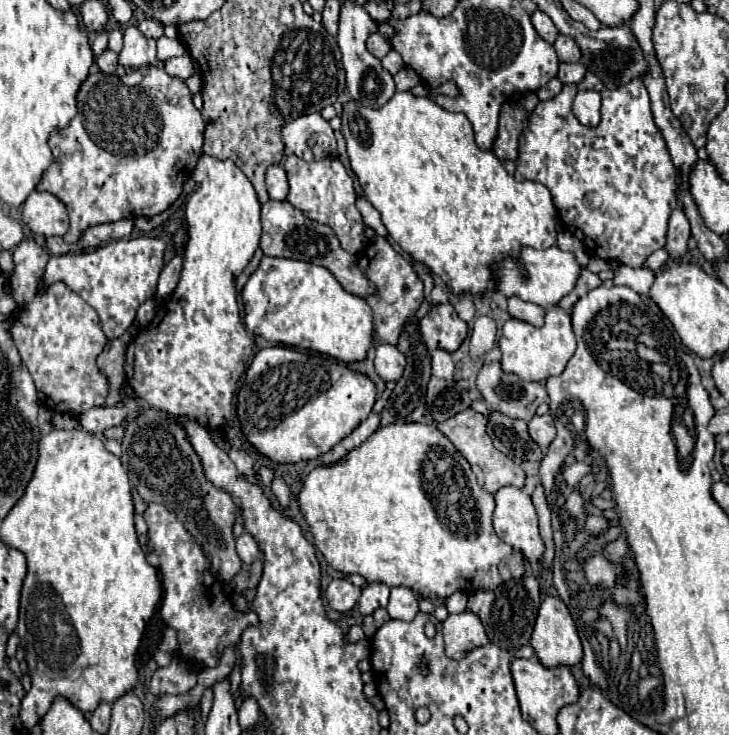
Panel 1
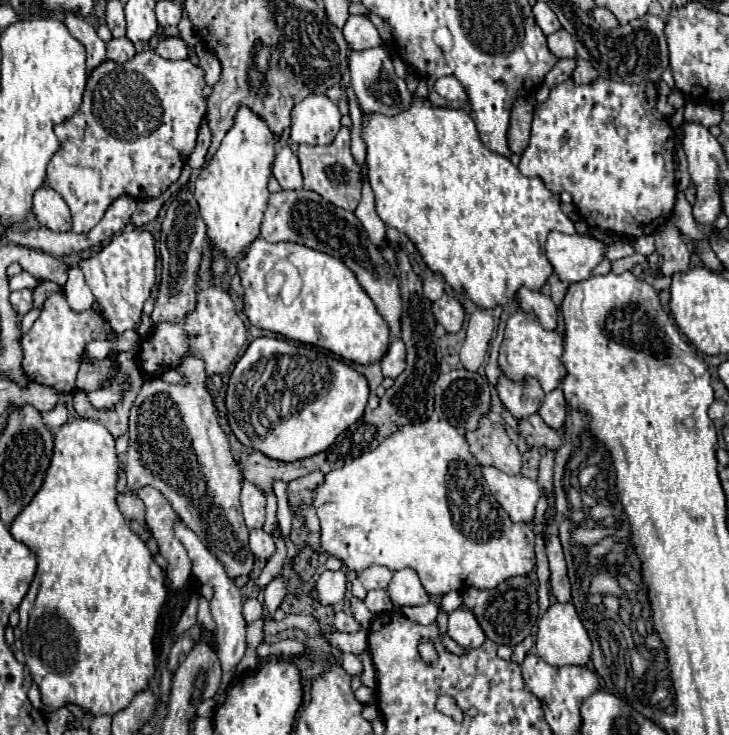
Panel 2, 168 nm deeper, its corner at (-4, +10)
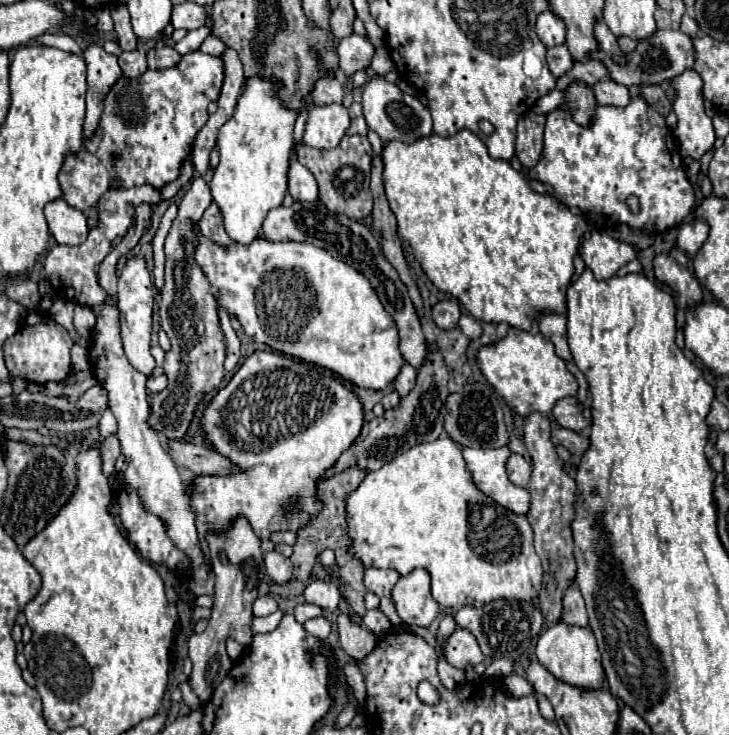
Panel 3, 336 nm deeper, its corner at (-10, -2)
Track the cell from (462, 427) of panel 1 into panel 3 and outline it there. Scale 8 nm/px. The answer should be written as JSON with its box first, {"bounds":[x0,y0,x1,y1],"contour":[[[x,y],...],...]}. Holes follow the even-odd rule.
{"bounds":[507,454,531,488],"contour":[[[511,454],[507,462],[507,474],[515,486],[527,488],[531,478],[531,462],[527,462],[521,454]]]}

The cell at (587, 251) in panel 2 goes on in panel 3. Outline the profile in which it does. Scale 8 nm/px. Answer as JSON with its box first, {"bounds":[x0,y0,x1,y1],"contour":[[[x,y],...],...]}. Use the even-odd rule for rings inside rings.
{"bounds":[581,232,637,280],"contour":[[[593,232],[581,244],[581,256],[597,280],[607,280],[615,276],[621,266],[637,258],[637,248],[633,244],[615,240],[605,232]]]}

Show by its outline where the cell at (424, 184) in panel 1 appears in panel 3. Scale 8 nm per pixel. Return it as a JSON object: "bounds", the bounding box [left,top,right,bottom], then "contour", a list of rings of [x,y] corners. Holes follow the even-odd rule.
{"bounds":[383,130,589,332],"contour":[[[461,130],[455,136],[449,138],[441,138],[437,134],[431,134],[427,138],[421,138],[413,144],[403,144],[403,142],[389,142],[385,144],[383,152],[383,162],[385,162],[385,170],[383,170],[383,178],[385,178],[385,192],[387,192],[387,200],[391,204],[391,210],[397,216],[397,224],[399,224],[399,236],[409,240],[409,246],[417,258],[417,262],[421,264],[423,272],[427,274],[427,278],[443,292],[455,296],[469,312],[473,318],[483,320],[483,322],[507,322],[513,328],[525,330],[529,332],[533,326],[533,320],[541,314],[541,312],[557,312],[557,314],[565,314],[567,308],[567,286],[571,284],[571,278],[575,274],[575,266],[573,266],[573,258],[577,254],[579,248],[579,240],[581,236],[589,230],[589,224],[583,216],[575,216],[569,212],[569,208],[565,204],[561,204],[557,198],[553,198],[551,194],[539,194],[535,192],[527,180],[511,166],[511,164],[499,164],[499,160],[491,158],[487,152],[487,146],[481,142],[479,136],[475,136],[471,130]]]}

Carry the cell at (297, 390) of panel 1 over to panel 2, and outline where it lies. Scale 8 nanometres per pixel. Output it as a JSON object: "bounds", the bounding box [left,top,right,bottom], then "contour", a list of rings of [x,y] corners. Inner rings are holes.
{"bounds":[227,338,369,462],"contour":[[[255,338],[249,344],[245,354],[235,364],[227,386],[227,416],[231,430],[241,444],[247,440],[249,446],[267,454],[269,458],[295,462],[327,450],[341,432],[363,416],[369,400],[367,378],[339,356],[327,354],[331,352],[283,338]]]}

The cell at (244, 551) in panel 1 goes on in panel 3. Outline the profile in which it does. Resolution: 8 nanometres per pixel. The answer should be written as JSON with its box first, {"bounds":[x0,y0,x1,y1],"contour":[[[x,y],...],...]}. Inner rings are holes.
{"bounds":[265,552,293,584],"contour":[[[267,552],[265,554],[265,566],[267,566],[267,574],[275,584],[285,584],[291,580],[293,574],[293,564],[289,558],[281,556],[279,552]]]}

